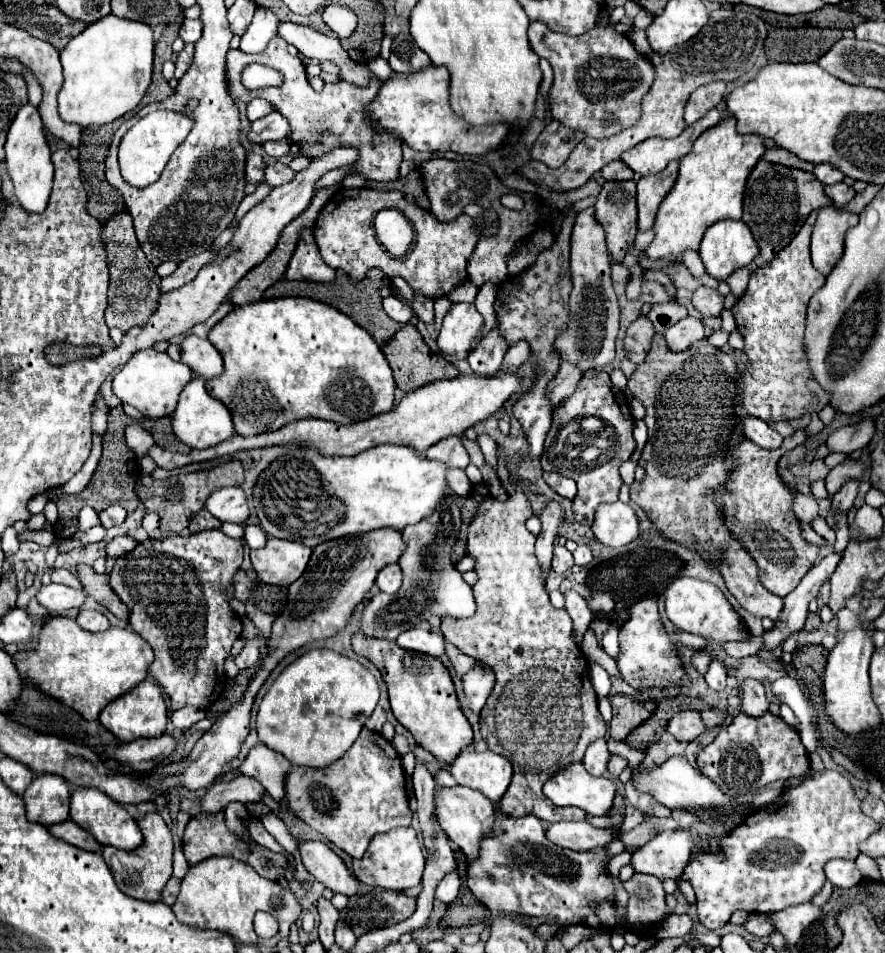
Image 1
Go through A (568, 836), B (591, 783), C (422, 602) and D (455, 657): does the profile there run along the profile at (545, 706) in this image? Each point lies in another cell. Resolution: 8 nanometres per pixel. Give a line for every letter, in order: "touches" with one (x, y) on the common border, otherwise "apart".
A: touches (568, 820)
B: touches (551, 800)
C: touches (461, 617)
D: touches (461, 650)

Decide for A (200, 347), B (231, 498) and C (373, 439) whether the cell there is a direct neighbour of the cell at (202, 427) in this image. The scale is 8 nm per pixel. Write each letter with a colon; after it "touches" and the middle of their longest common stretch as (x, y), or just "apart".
A: touches (201, 377)
B: apart
C: touches (225, 439)

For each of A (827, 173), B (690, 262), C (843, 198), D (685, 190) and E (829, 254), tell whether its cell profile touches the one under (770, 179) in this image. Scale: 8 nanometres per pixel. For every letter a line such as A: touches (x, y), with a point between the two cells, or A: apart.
A: touches (818, 179)
B: apart
C: touches (828, 195)
D: touches (745, 186)
E: touches (823, 206)

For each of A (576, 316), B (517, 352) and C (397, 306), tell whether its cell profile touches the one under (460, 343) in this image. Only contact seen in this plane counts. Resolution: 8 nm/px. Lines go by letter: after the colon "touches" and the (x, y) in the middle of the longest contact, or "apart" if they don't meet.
A: apart
B: apart
C: apart

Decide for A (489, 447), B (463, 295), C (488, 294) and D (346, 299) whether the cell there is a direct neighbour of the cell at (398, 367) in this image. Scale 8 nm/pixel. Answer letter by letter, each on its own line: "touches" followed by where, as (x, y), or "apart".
A: apart
B: apart
C: apart
D: touches (392, 336)

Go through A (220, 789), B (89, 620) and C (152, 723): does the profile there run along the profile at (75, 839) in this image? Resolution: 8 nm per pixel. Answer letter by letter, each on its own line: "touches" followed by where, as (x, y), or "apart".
A: apart
B: apart
C: apart

